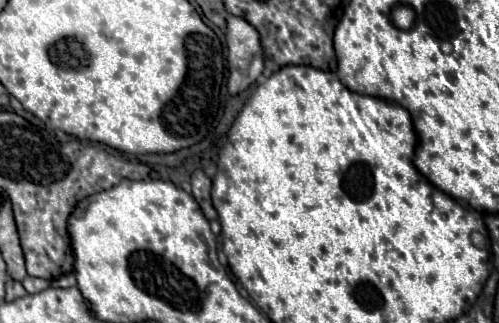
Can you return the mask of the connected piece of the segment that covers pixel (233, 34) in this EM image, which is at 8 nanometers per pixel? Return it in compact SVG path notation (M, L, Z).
M242 16L228 18L228 62L230 78L228 92L238 94L246 90L264 70L264 50L260 48L260 34Z

